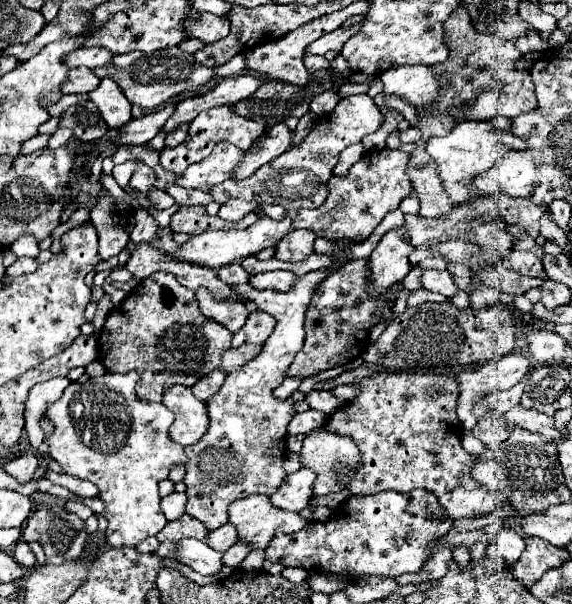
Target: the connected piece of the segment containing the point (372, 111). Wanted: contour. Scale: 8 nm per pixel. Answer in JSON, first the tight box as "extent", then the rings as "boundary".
{"extent":[206,95,384,209],"boundary":[[[352,95],[340,99],[336,109],[318,121],[318,125],[310,131],[310,135],[296,147],[286,153],[274,157],[270,163],[262,165],[250,177],[242,181],[230,181],[214,185],[206,193],[212,195],[216,203],[226,203],[228,199],[244,199],[256,203],[278,203],[286,209],[302,209],[302,207],[320,207],[326,201],[328,189],[326,181],[332,177],[332,169],[338,161],[338,155],[344,147],[352,143],[360,143],[366,135],[378,131],[384,123],[384,115],[368,95]]]}

